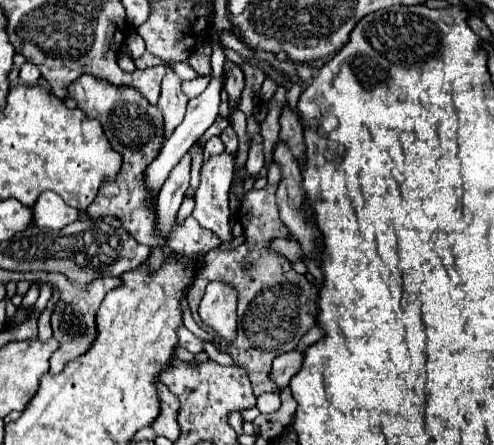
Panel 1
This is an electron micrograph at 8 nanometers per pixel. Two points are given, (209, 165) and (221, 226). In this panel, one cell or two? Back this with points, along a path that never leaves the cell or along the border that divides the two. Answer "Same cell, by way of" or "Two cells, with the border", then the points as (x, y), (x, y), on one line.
Same cell, by way of (204, 184), (213, 213)

